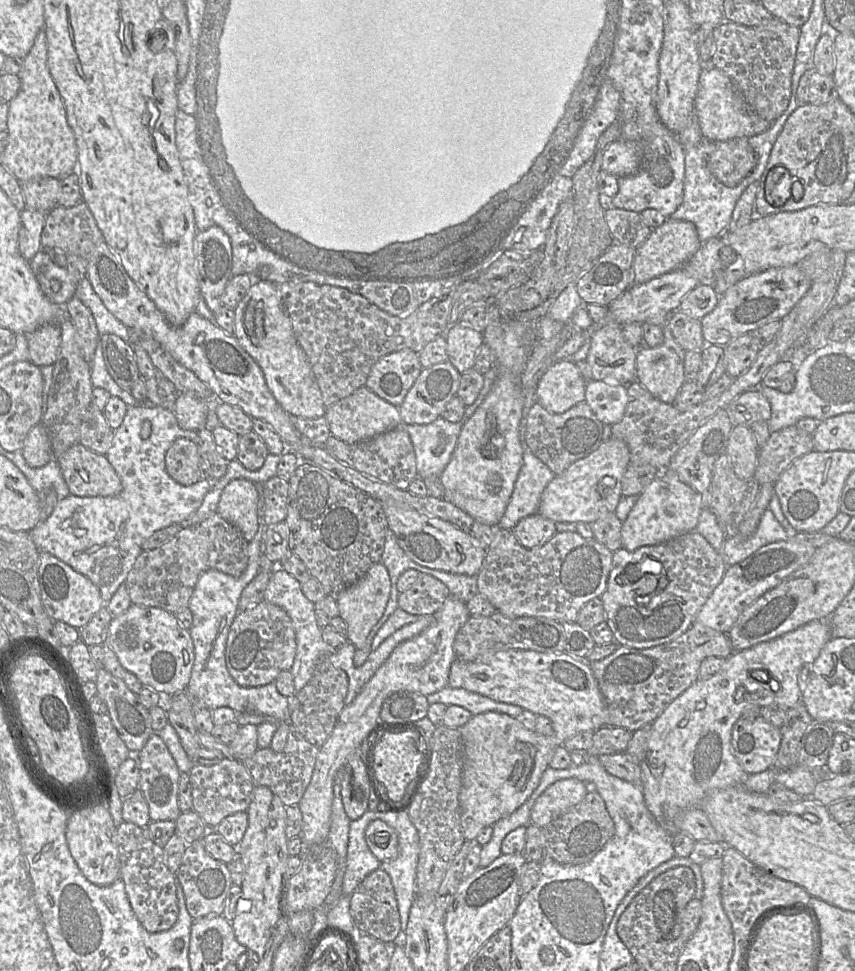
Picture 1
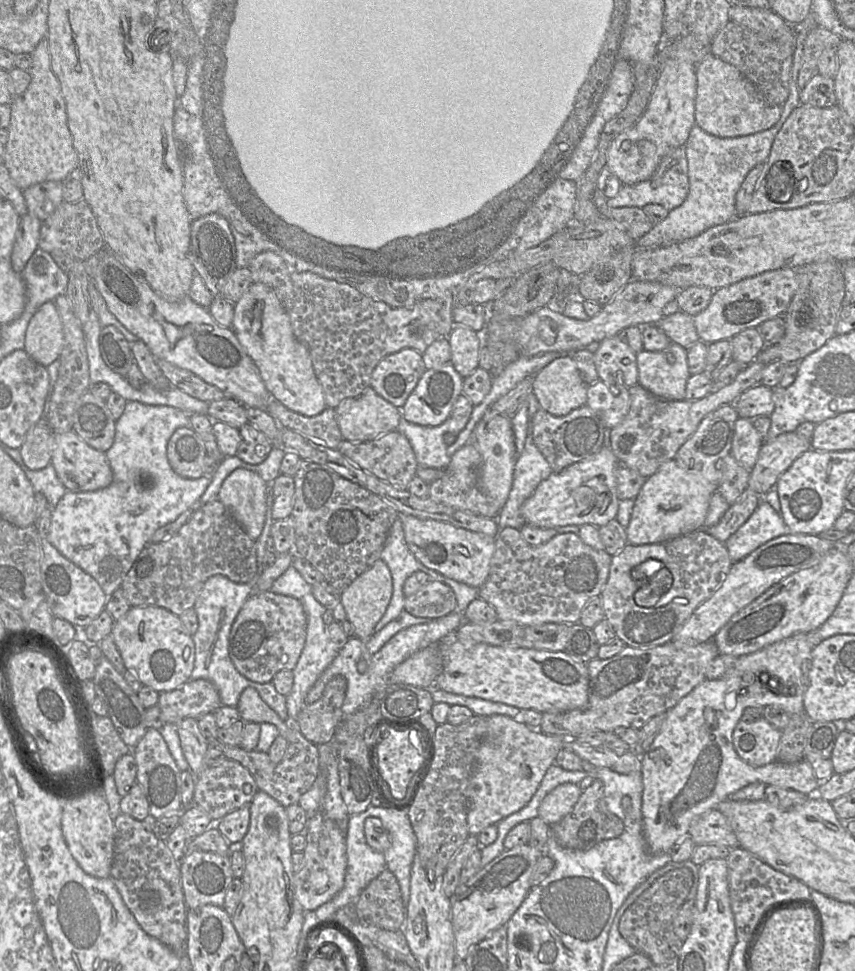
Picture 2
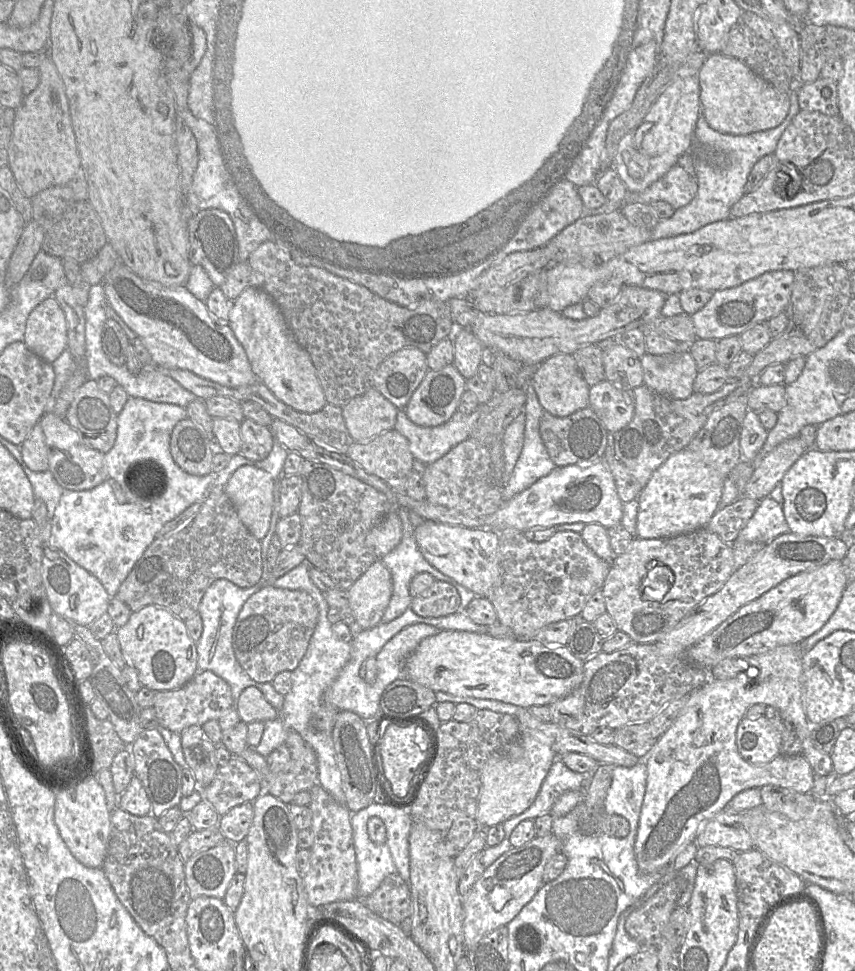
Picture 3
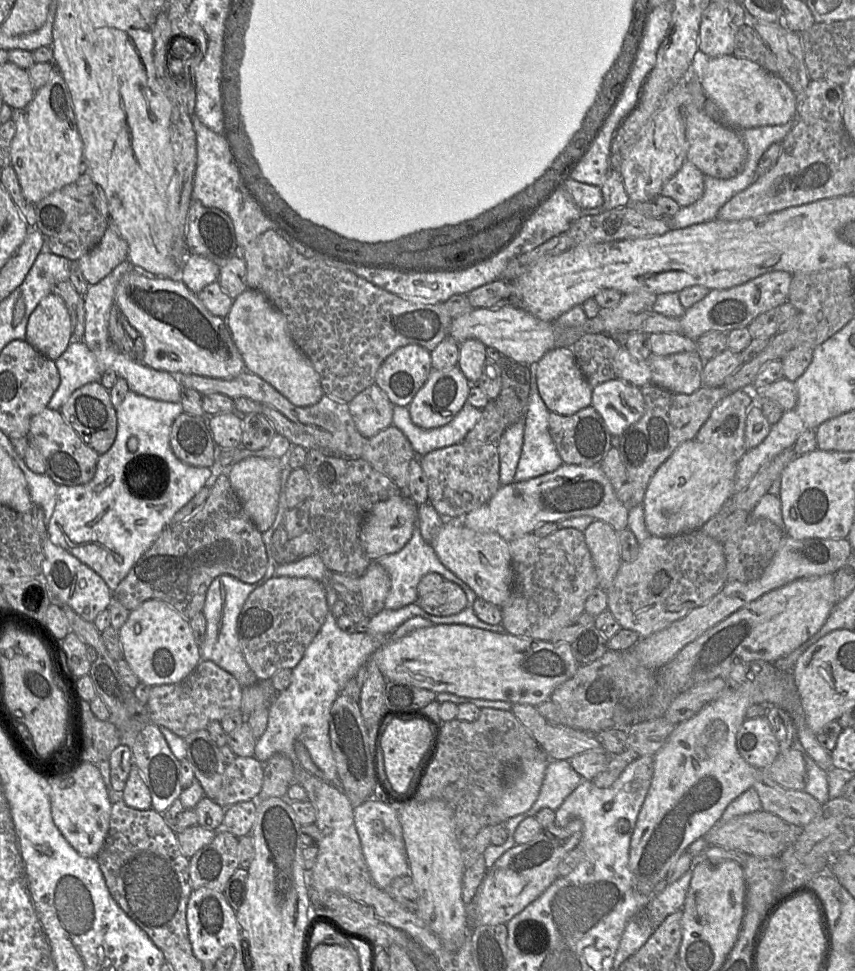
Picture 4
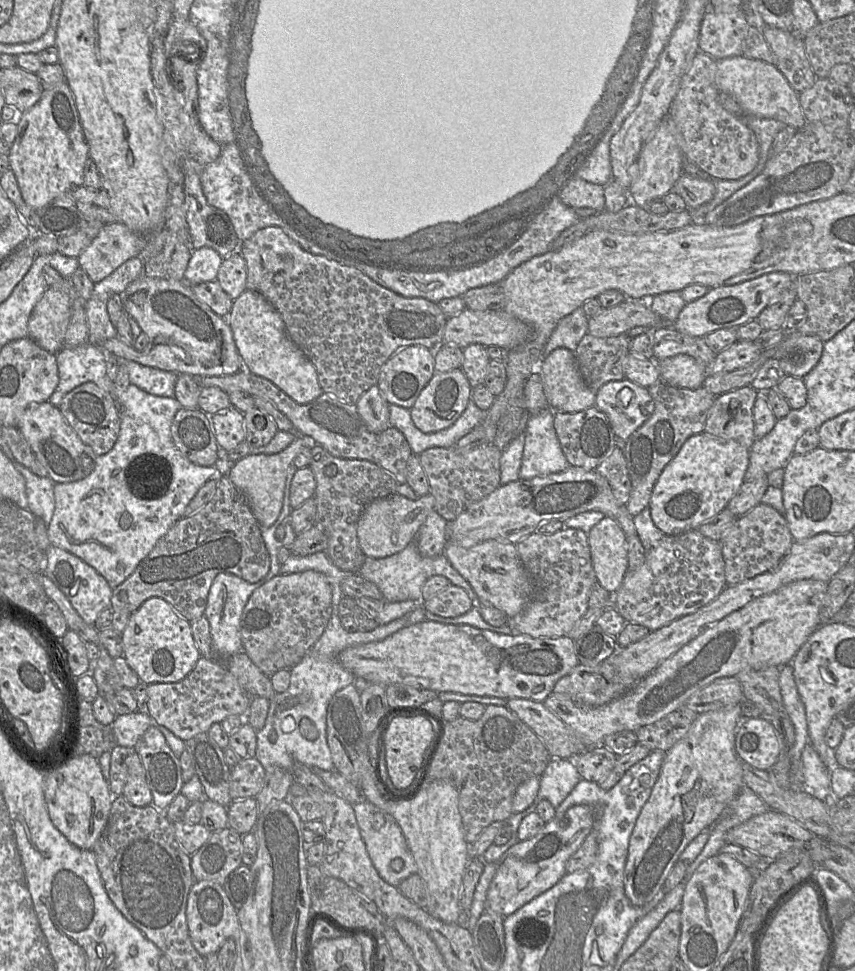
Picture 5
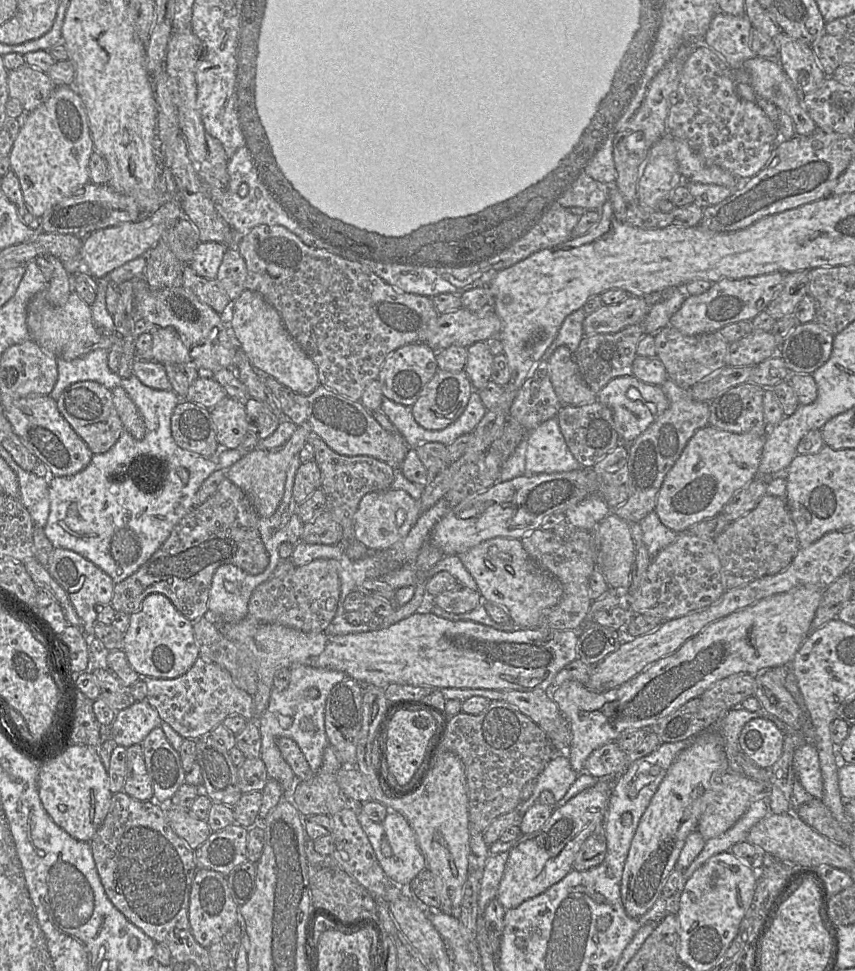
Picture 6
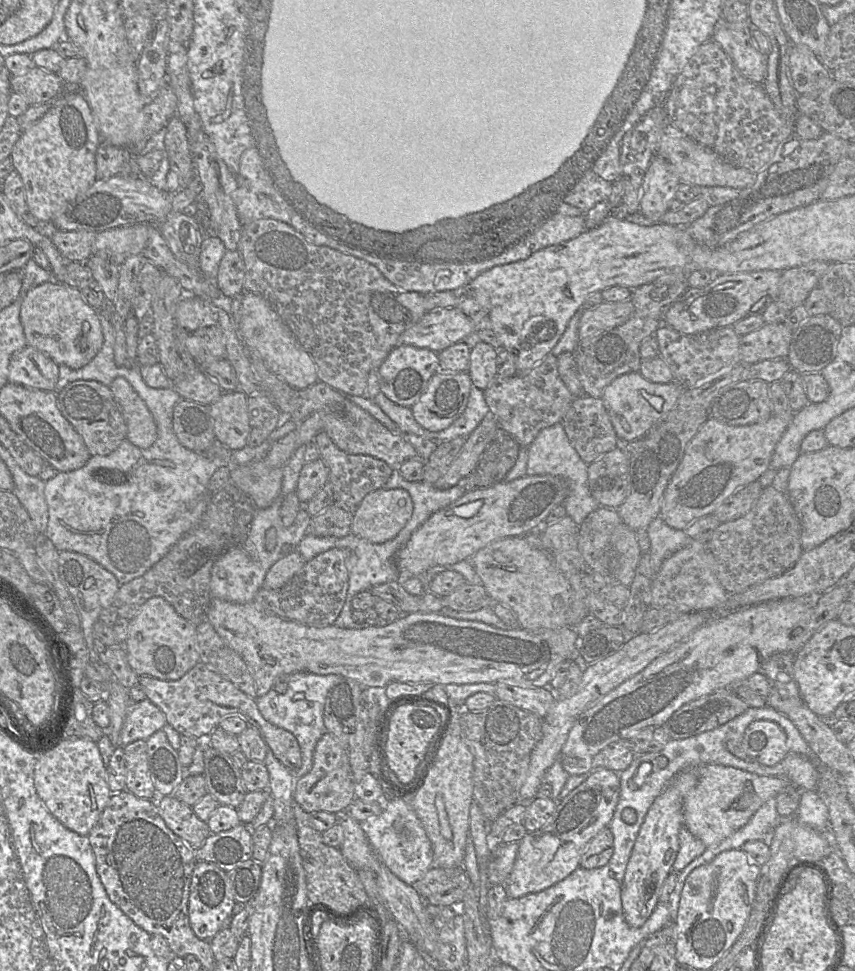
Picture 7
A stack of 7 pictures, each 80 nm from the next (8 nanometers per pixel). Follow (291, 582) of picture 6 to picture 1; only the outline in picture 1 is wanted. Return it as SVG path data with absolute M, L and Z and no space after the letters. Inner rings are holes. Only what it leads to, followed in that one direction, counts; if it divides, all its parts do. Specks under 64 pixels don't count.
M265 600L238 612L226 643L226 666L231 677L242 687L258 687L275 681L282 671L292 668L297 642L293 623L280 607Z

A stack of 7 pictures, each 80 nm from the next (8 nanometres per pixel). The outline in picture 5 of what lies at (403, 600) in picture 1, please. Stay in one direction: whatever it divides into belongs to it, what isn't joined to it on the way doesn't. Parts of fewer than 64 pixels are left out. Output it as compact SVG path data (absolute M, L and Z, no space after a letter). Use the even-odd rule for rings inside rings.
M449 584L422 602L427 611L442 617L459 616L469 611L473 605L467 592L454 584Z

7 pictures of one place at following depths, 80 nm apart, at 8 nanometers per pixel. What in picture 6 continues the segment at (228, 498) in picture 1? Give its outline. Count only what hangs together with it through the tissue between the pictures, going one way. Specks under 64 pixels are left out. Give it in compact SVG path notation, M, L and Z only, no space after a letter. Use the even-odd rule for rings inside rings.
M299 426L282 447L254 450L226 471L226 476L250 497L260 517L270 517L277 510L284 494L289 465L293 457L300 453L307 442L310 442L311 436L309 427Z

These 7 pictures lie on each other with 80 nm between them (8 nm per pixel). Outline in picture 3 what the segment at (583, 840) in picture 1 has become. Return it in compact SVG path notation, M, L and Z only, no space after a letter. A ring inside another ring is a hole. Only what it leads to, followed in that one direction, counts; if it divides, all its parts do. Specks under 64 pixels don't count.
M602 764L593 772L593 778L582 800L574 808L579 831L585 836L607 835L624 838L630 832L628 821L605 810L605 797L612 782L614 765Z

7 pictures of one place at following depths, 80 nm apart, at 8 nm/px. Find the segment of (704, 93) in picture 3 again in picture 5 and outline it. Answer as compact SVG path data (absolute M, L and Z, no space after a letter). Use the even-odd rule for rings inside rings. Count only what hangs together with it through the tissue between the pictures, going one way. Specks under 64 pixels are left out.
M743 55L717 60L715 83L720 93L730 95L749 114L781 121L796 130L807 122L800 105L799 93L772 63Z

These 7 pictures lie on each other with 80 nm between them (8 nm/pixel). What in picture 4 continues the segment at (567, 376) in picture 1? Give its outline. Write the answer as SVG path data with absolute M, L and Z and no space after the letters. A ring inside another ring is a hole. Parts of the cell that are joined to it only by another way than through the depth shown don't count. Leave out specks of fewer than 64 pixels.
M570 347L548 351L535 365L535 378L539 395L550 412L570 416L591 405L593 388L583 376Z

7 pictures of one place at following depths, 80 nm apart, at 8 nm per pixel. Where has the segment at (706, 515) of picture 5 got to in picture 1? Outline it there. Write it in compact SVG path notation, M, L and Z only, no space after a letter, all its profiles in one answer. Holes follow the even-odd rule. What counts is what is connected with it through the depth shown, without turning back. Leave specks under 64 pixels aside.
M664 469L638 495L627 518L622 522L622 547L633 551L641 546L656 545L695 530L703 509L703 496L679 480L675 472Z

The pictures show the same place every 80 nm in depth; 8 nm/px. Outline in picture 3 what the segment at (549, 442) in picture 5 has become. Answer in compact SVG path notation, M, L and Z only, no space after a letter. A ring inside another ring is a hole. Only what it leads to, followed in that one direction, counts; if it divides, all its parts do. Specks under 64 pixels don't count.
M527 385L525 393L523 447L512 474L506 478L503 484L503 502L527 489L538 479L548 475L556 467L547 452L539 432L539 423L544 409L532 385Z

